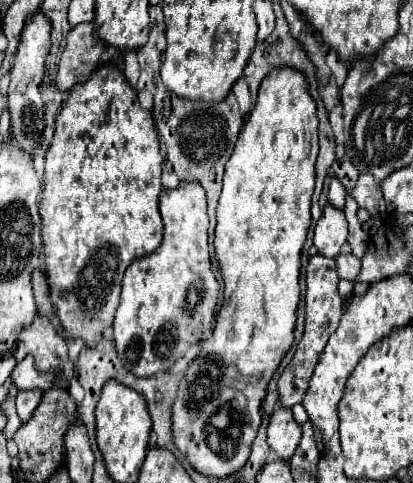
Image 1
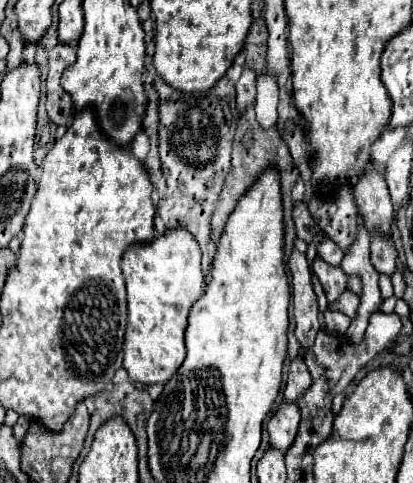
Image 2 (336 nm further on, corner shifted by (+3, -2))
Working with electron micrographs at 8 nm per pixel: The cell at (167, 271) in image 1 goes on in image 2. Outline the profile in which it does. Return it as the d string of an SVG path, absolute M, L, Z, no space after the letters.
M170 228L152 242L132 244L122 256L126 280L127 326L124 334L124 368L132 382L164 384L186 358L184 332L188 312L206 290L198 240L186 228Z

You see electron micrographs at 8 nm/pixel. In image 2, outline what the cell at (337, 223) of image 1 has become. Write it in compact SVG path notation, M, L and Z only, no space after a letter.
M316 256L312 262L312 270L322 284L328 302L334 302L346 290L346 274L340 268L330 266L328 262L324 262L322 258Z

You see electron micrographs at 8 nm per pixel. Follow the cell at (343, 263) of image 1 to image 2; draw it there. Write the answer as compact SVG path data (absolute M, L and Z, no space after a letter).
M324 240L320 246L318 246L318 256L324 258L328 264L332 266L340 266L342 258L344 258L344 252L340 250L340 246L336 246L336 242L330 242L330 240Z

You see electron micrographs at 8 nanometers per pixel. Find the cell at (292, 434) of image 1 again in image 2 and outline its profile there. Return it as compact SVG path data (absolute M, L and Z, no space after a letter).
M302 358L292 360L290 368L288 368L288 380L286 380L286 388L284 388L284 402L298 402L298 398L302 398L302 394L312 386L312 376L304 364Z

